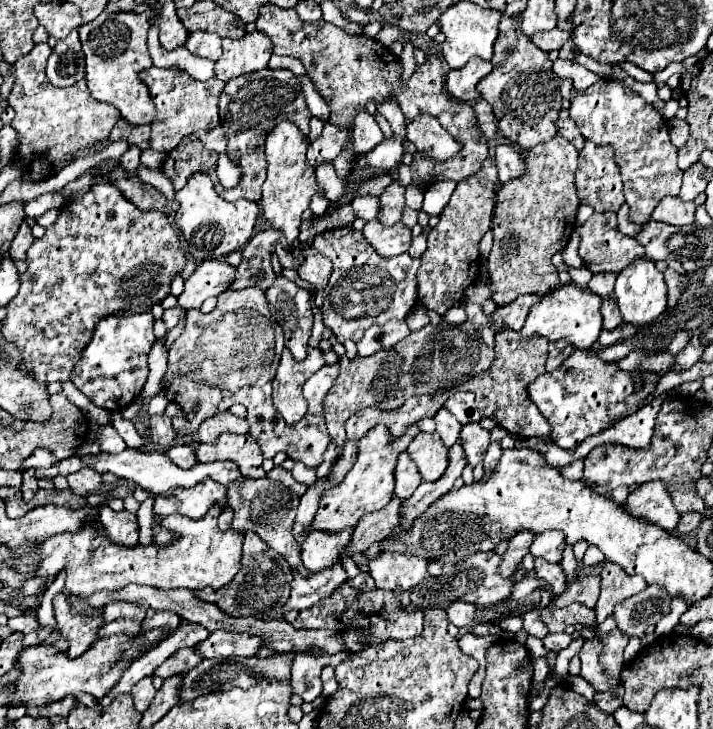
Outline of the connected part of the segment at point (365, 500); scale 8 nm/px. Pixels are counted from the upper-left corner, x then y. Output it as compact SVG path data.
M378 424L372 430L368 430L358 440L358 460L356 460L356 464L352 466L352 470L346 474L346 478L338 486L330 488L330 492L326 492L326 496L322 496L320 508L316 512L316 518L310 526L310 530L340 532L344 528L356 526L356 522L364 514L384 508L394 494L396 460L402 452L406 452L408 444L414 440L414 436L418 432L420 432L418 426L414 426L414 424L408 426L402 436L394 436L384 424Z

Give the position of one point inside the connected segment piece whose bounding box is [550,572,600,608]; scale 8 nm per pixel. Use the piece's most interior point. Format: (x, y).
(584, 589)

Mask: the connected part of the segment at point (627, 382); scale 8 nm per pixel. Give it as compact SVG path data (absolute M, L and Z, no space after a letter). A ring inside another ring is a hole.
M588 348L574 350L558 370L538 376L528 386L528 396L550 422L552 442L564 450L574 450L584 438L610 428L616 418L634 414L640 404L654 394L658 380L658 372L620 370L616 362L606 362L598 356L598 352ZM638 378L642 380L640 388L636 388Z

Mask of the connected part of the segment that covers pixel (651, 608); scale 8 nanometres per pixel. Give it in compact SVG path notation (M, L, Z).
M648 586L642 594L614 606L612 618L628 638L642 638L646 628L656 624L670 610L670 596L662 588Z

